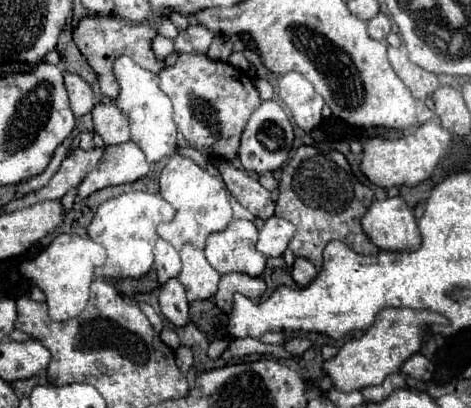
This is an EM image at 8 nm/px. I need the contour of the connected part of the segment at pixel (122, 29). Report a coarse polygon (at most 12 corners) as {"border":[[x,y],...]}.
{"border":[[83,18],[77,48],[97,72],[101,92],[119,94],[111,66],[121,54],[155,74],[157,32],[147,22]]}

